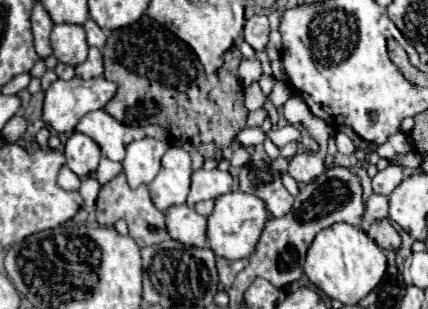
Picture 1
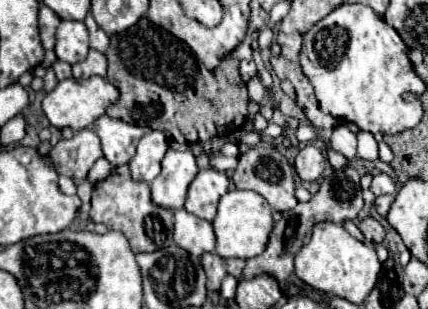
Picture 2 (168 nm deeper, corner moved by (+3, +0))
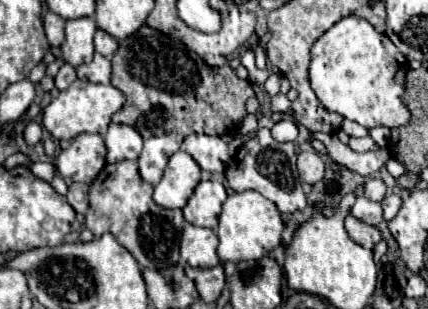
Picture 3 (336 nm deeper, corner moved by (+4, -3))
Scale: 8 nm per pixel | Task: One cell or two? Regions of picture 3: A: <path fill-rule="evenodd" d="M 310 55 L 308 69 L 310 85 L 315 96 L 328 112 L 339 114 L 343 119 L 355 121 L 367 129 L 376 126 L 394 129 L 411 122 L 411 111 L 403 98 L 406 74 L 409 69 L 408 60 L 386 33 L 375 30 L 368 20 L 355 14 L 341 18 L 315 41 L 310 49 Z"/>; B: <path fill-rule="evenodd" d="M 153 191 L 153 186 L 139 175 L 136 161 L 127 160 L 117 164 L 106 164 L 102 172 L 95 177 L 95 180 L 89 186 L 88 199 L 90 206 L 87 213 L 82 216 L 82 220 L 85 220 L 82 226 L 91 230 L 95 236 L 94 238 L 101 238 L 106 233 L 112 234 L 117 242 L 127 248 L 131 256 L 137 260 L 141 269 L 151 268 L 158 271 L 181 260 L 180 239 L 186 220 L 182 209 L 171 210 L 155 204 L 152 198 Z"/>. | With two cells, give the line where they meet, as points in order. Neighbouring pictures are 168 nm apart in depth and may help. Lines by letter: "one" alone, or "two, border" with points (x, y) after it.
A: one
B: one

